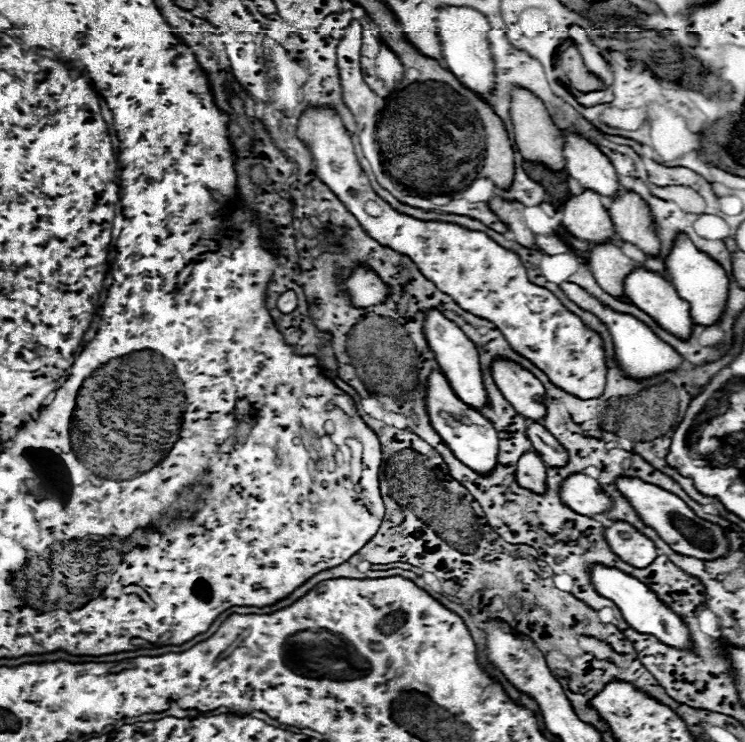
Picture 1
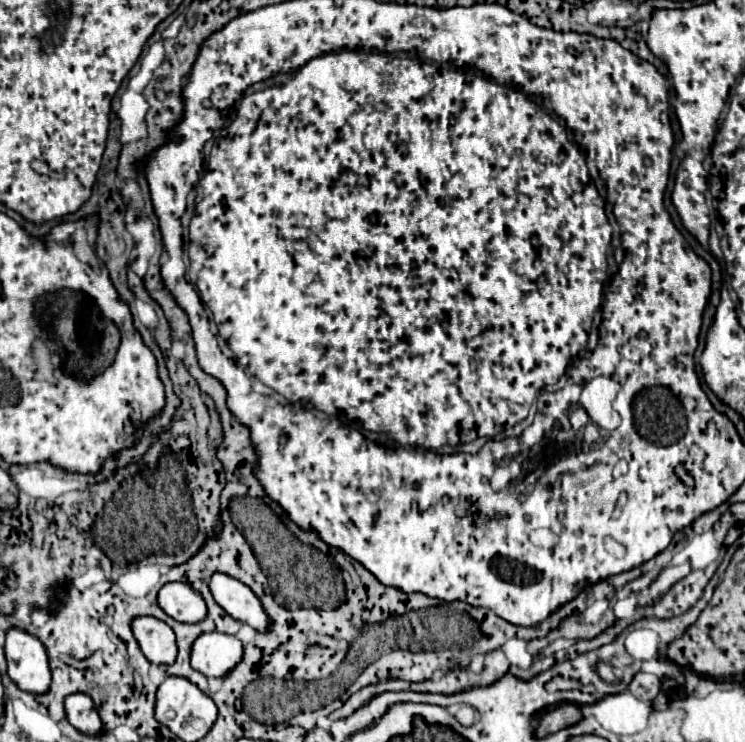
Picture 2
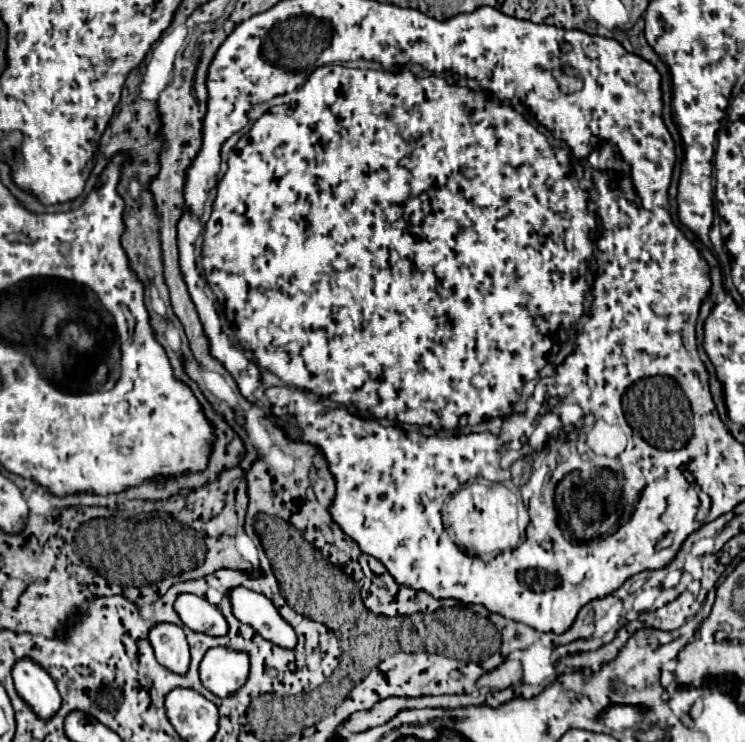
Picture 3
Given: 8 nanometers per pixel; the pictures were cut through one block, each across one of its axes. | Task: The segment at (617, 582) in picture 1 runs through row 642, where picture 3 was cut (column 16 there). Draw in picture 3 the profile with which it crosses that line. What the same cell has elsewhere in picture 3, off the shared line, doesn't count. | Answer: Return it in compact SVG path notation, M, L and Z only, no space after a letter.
M22 658L20 662L16 662L12 676L18 696L32 708L36 718L48 720L52 718L52 714L56 714L56 710L60 710L62 698L56 690L56 684L50 674L36 662Z

